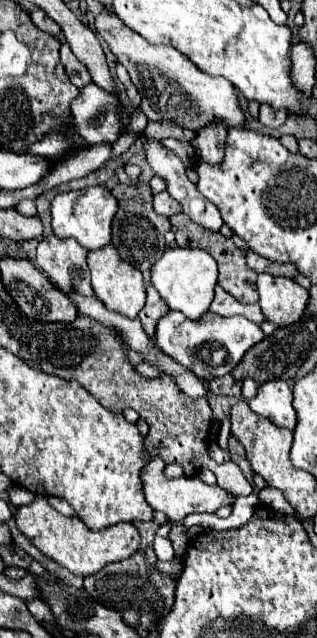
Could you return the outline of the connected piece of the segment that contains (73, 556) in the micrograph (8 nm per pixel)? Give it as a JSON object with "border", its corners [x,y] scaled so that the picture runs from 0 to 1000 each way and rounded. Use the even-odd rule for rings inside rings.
{"border":[[[114,777],[114,784],[88,793],[63,793],[50,806],[50,821],[69,831],[76,840],[95,843],[95,850],[139,865],[170,881],[208,887],[240,903],[284,903],[315,897],[347,881],[379,881],[391,875],[410,875],[435,856],[442,856],[442,837],[423,821],[379,818],[366,824],[328,828],[315,834],[297,834],[271,828],[265,818],[240,809],[202,809],[177,803],[139,777]]]}

